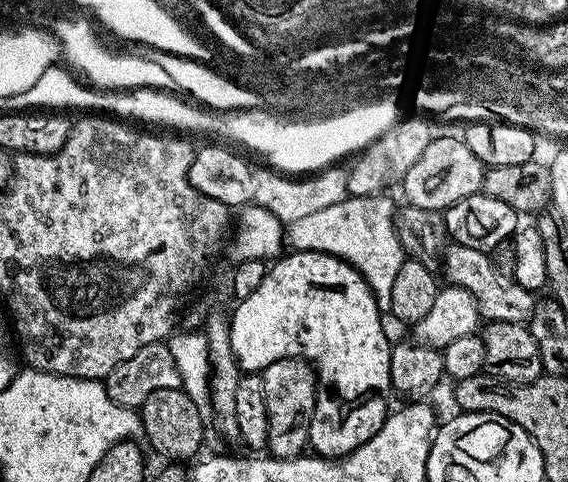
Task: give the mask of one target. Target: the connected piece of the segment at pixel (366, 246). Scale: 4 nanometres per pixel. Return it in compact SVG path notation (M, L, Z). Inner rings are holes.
M375 194L373 197L348 196L337 204L288 223L287 242L294 251L321 251L322 254L333 255L349 263L366 280L367 286L374 292L380 313L385 314L392 306L390 293L394 277L401 264L407 261L395 230L396 211L397 203L389 194Z

